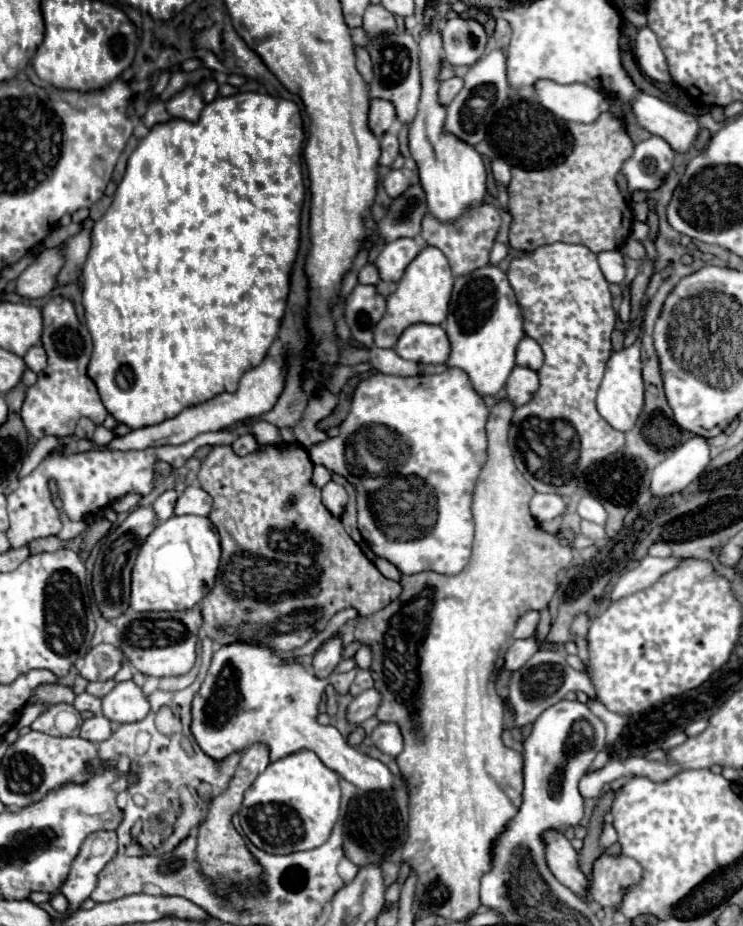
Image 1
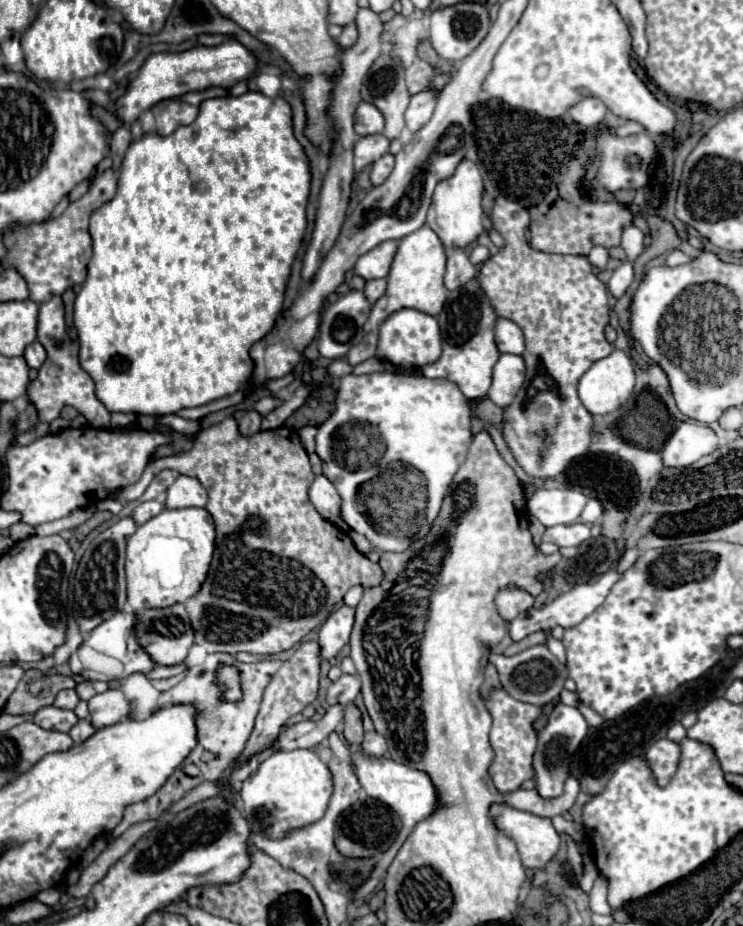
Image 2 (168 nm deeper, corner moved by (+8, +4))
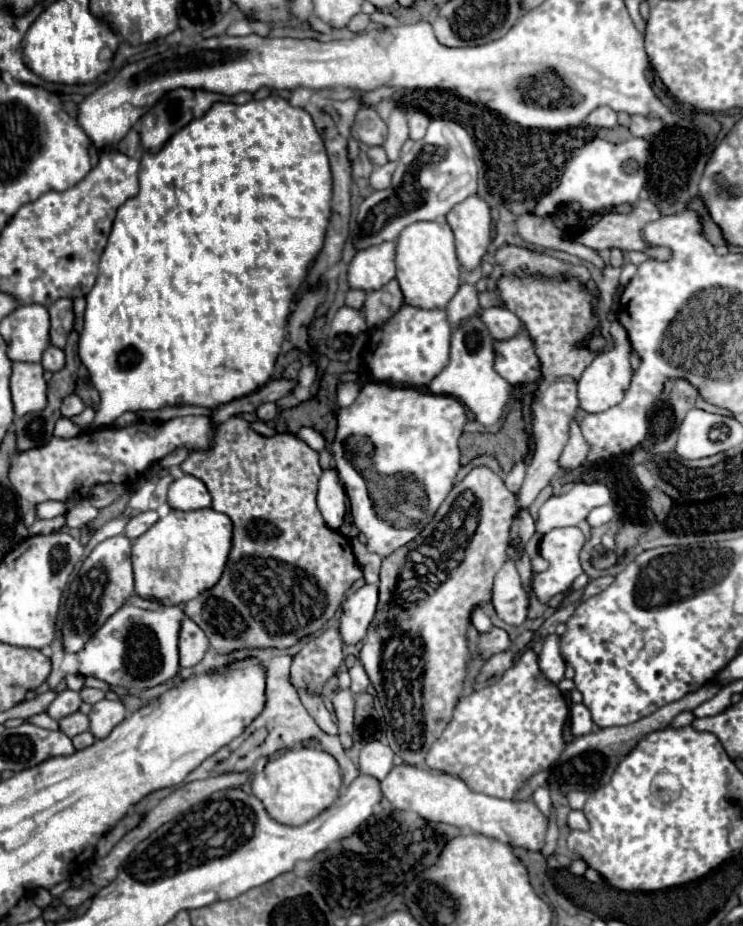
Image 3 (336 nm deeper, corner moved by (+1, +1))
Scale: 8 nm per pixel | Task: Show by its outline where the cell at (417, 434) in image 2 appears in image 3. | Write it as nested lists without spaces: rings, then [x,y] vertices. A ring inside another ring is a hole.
[[[368,383],[356,401],[340,409],[338,431],[332,443],[336,471],[350,499],[352,519],[360,533],[366,535],[366,551],[388,557],[408,541],[412,541],[424,521],[430,521],[452,489],[460,471],[458,439],[466,425],[466,413],[458,399],[432,395],[426,389],[394,387],[386,383]]]

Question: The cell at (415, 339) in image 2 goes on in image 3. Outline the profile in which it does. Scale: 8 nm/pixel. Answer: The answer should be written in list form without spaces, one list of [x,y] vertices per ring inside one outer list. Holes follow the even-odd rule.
[[[404,305],[388,323],[374,329],[372,349],[364,355],[368,369],[378,383],[404,385],[404,387],[428,387],[428,383],[446,367],[450,357],[452,329],[444,309],[418,309]]]

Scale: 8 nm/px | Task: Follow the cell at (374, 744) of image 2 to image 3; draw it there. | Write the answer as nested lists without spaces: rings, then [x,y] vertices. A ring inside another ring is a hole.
[[[370,741],[360,749],[360,773],[372,775],[376,779],[384,779],[394,767],[392,759],[394,753],[388,745],[380,741]]]

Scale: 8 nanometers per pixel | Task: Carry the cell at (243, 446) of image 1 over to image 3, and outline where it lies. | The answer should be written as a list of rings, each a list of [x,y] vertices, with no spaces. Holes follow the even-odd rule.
[[[262,403],[258,409],[256,409],[256,413],[258,413],[258,419],[260,421],[272,421],[274,417],[276,417],[276,403]]]

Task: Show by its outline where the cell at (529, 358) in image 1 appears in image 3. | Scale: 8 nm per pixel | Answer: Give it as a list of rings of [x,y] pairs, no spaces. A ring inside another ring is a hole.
[[[486,307],[480,313],[482,313],[480,319],[484,321],[484,325],[488,327],[494,339],[514,337],[520,329],[520,319],[512,311],[498,309],[498,307]]]

